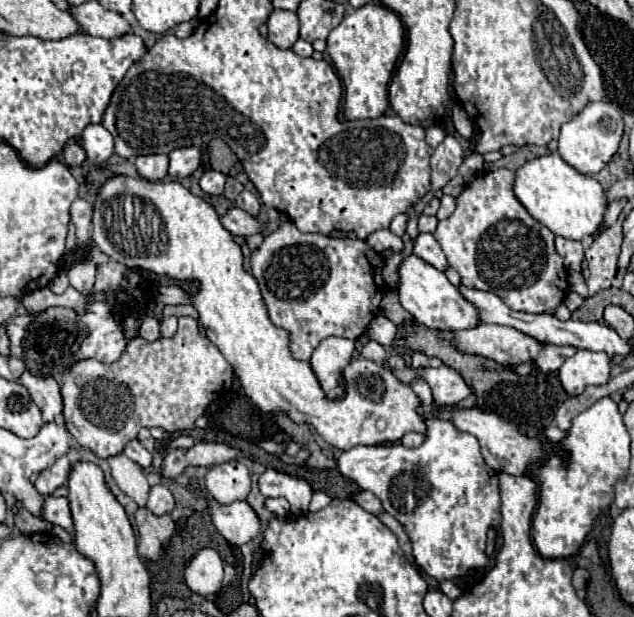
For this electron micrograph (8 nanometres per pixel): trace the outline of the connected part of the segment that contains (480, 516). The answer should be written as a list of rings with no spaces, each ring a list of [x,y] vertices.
[[[414,377],[412,385],[414,393],[420,397],[422,407],[420,413],[428,417],[426,421],[426,439],[418,449],[406,449],[400,443],[392,445],[358,445],[354,449],[348,449],[338,459],[338,471],[358,483],[360,489],[374,493],[380,501],[386,513],[390,513],[400,525],[404,527],[406,535],[412,543],[412,555],[416,559],[416,565],[436,581],[448,581],[462,577],[470,569],[486,569],[490,567],[490,557],[486,555],[486,533],[492,527],[498,527],[502,521],[502,501],[500,501],[500,489],[498,489],[498,473],[490,471],[484,465],[478,439],[470,433],[462,433],[454,429],[450,421],[440,421],[434,415],[434,399],[432,389],[422,377]]]

